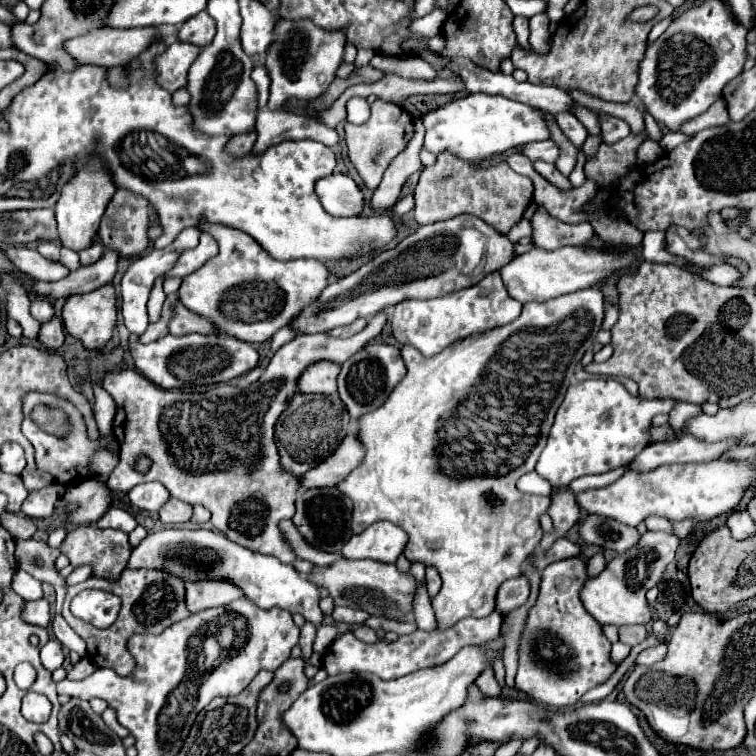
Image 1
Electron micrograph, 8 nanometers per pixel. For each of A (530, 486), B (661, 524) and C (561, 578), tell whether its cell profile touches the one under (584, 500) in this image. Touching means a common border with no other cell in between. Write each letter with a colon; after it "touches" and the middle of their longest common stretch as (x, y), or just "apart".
A: apart
B: touches (658, 516)
C: apart

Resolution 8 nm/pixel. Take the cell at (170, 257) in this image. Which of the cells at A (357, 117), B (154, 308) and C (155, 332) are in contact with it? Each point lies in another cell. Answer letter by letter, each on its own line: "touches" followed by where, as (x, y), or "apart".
A: apart
B: touches (149, 295)
C: touches (145, 330)

